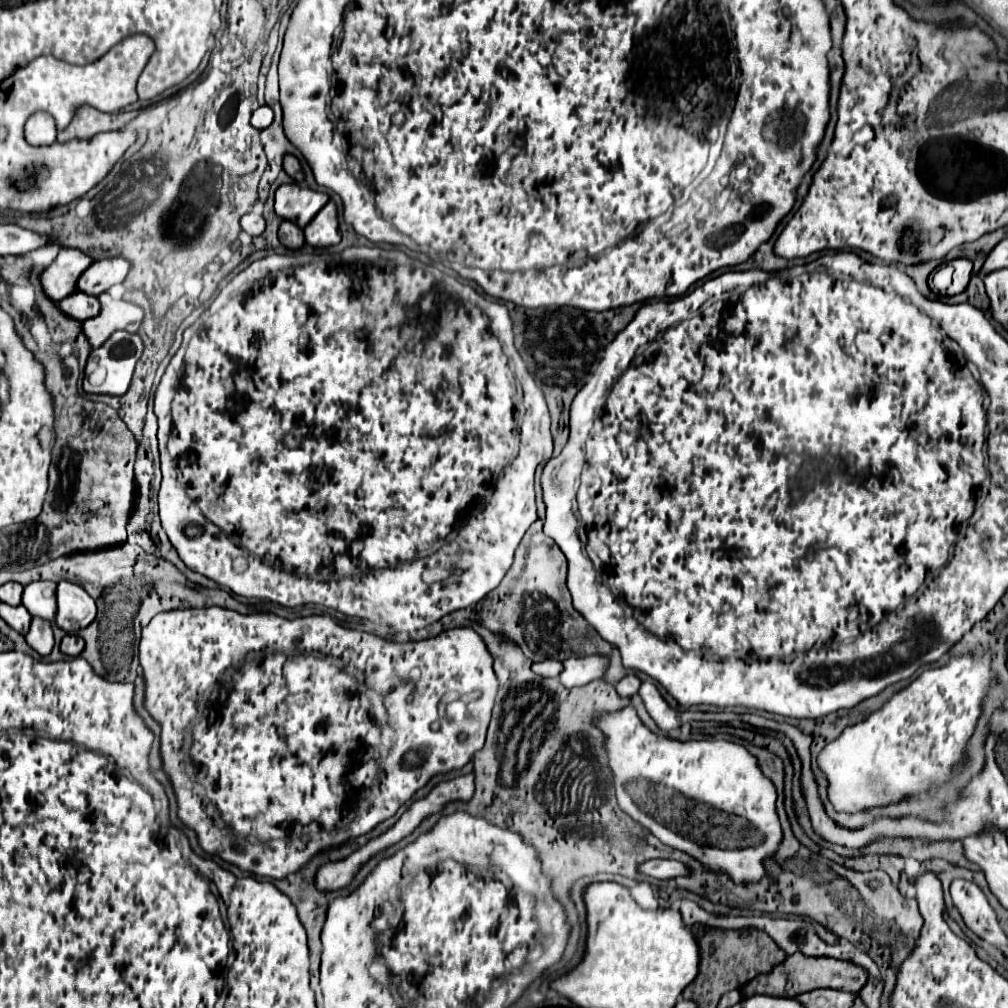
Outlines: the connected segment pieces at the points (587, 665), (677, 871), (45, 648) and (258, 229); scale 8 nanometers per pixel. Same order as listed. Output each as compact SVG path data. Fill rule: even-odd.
M595 653L595 655L587 655L587 657L579 657L579 659L567 659L563 673L559 675L559 681L563 683L563 687L571 689L571 687L581 687L587 685L595 679L601 679L609 667L609 657Z
M649 859L649 861L643 861L637 869L643 875L649 875L653 879L673 879L687 873L685 865L671 859Z
M35 617L31 621L31 629L25 635L25 641L29 643L31 649L35 649L39 655L49 655L53 649L53 631L51 631L51 623L43 621L39 617Z
M247 213L247 215L241 217L241 227L243 227L245 233L257 237L265 231L265 219L259 213Z

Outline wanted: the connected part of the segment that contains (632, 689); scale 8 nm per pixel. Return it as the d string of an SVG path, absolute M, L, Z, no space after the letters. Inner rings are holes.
M629 673L629 675L625 675L625 677L615 685L615 689L617 689L617 693L619 693L621 697L631 697L631 695L637 693L639 685L641 685L641 681L637 679L637 675Z

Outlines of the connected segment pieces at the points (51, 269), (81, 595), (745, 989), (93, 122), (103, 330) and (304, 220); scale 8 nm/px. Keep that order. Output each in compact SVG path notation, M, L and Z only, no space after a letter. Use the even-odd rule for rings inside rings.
M61 249L55 261L39 275L43 293L51 301L59 301L71 295L73 291L77 291L75 281L91 265L91 261L93 261L91 257L79 253L77 249Z
M61 581L57 587L57 625L65 633L77 633L79 629L85 629L97 613L95 601L87 595L87 591L75 583Z
M793 953L783 963L775 965L771 973L751 979L739 991L741 991L741 999L747 999L751 995L795 997L795 995L815 991L815 989L839 989L847 993L857 993L865 985L865 981L867 981L867 971L851 961L839 961L831 957L807 957L801 953Z
M81 105L71 123L57 133L57 141L65 143L69 139L91 139L103 131L119 131L131 119L135 119L139 111L119 111L119 113L101 113L89 105Z
M101 293L97 299L101 303L99 315L83 321L83 325L81 325L83 335L87 337L87 341L93 349L103 345L115 331L137 333L139 323L143 319L141 307L127 303L123 299L119 299L119 301L111 299L107 293Z
M295 183L281 185L275 191L275 213L301 229L325 207L329 197L311 189L301 189Z

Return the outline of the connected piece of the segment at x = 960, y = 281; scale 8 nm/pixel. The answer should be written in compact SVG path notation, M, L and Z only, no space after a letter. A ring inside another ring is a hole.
M953 259L953 261L949 261L949 265L955 269L955 273L953 273L953 283L947 289L947 295L963 293L967 289L967 285L969 285L973 265L968 259Z

